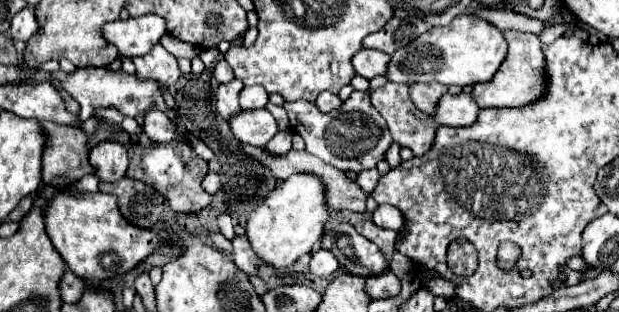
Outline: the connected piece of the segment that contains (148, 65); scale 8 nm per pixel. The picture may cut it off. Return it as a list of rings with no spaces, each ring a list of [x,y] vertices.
[[[159,43],[147,55],[133,57],[133,63],[135,63],[135,75],[139,79],[155,79],[165,87],[175,85],[177,79],[181,77],[177,59]]]

